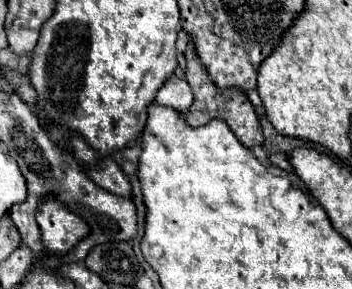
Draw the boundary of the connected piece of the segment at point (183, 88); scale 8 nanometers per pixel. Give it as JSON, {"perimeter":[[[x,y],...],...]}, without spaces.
{"perimeter":[[[171,75],[169,81],[165,81],[163,87],[159,89],[155,101],[159,105],[165,105],[165,107],[187,111],[189,105],[193,103],[193,93],[191,93],[191,87],[185,79]]]}

